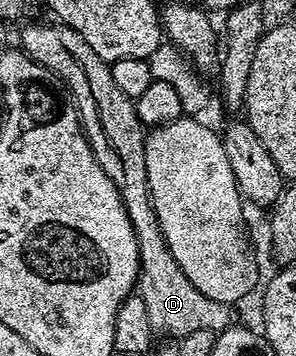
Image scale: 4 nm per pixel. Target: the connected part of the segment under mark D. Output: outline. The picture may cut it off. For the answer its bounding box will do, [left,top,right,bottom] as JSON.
[19,22,234,340]

